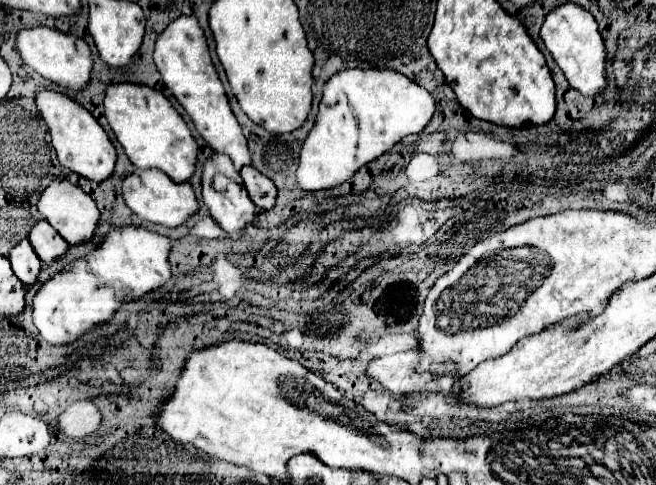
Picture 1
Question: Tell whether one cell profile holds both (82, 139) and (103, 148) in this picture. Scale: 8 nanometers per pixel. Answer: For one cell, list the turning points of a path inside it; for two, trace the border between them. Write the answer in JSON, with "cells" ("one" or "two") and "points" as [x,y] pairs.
{"cells":"one","points":[[93,147]]}

